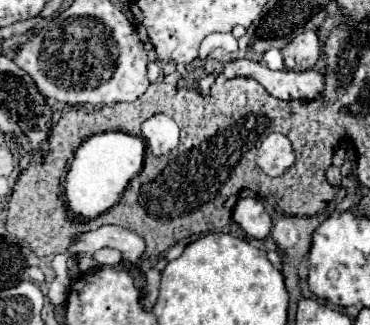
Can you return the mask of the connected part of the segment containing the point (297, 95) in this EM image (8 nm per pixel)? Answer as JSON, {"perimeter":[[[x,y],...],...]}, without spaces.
{"perimeter":[[[236,59],[224,65],[224,75],[232,77],[252,77],[266,87],[270,95],[284,101],[316,101],[324,93],[324,75],[320,71],[306,71],[306,73],[288,73],[272,71],[262,63],[250,59]]]}

